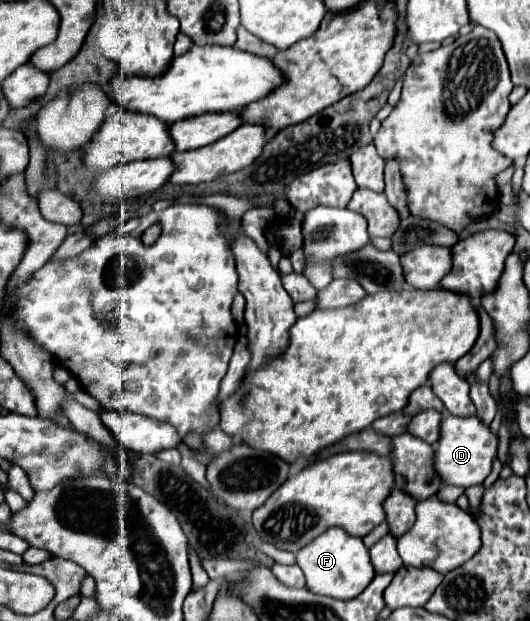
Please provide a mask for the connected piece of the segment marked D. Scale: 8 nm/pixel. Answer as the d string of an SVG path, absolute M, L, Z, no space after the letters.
M445 413L441 421L441 439L435 451L435 469L447 485L471 487L481 485L493 469L493 459L497 457L499 437L491 431L489 425L479 421L477 415L453 417Z

